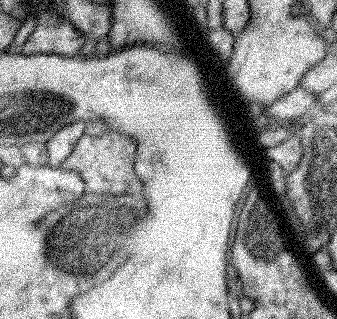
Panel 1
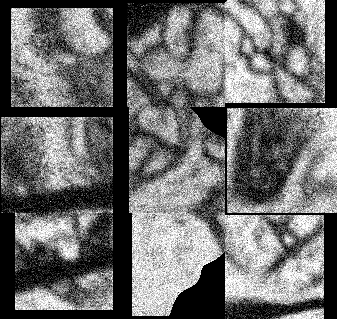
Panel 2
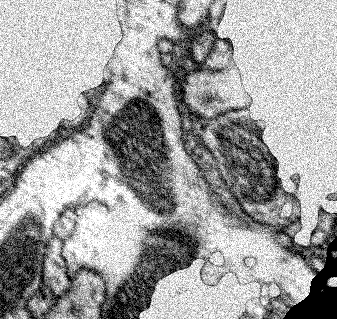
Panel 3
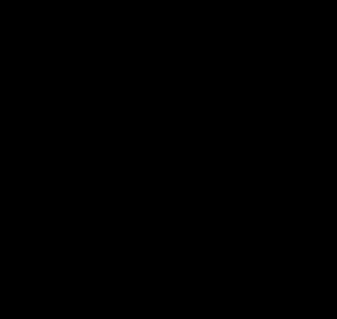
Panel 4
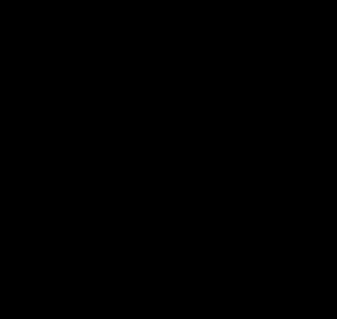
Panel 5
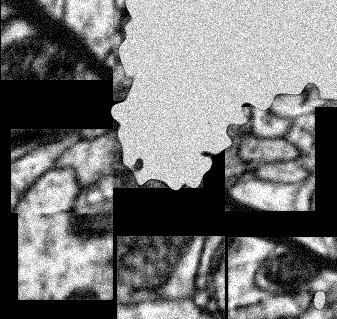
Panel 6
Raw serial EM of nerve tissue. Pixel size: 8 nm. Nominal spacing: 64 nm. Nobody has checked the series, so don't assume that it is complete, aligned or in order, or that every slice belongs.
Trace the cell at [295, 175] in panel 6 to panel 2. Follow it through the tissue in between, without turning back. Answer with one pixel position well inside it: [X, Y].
[160, 159]

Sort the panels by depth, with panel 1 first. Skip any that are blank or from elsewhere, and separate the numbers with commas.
1, 3, 2, 6

